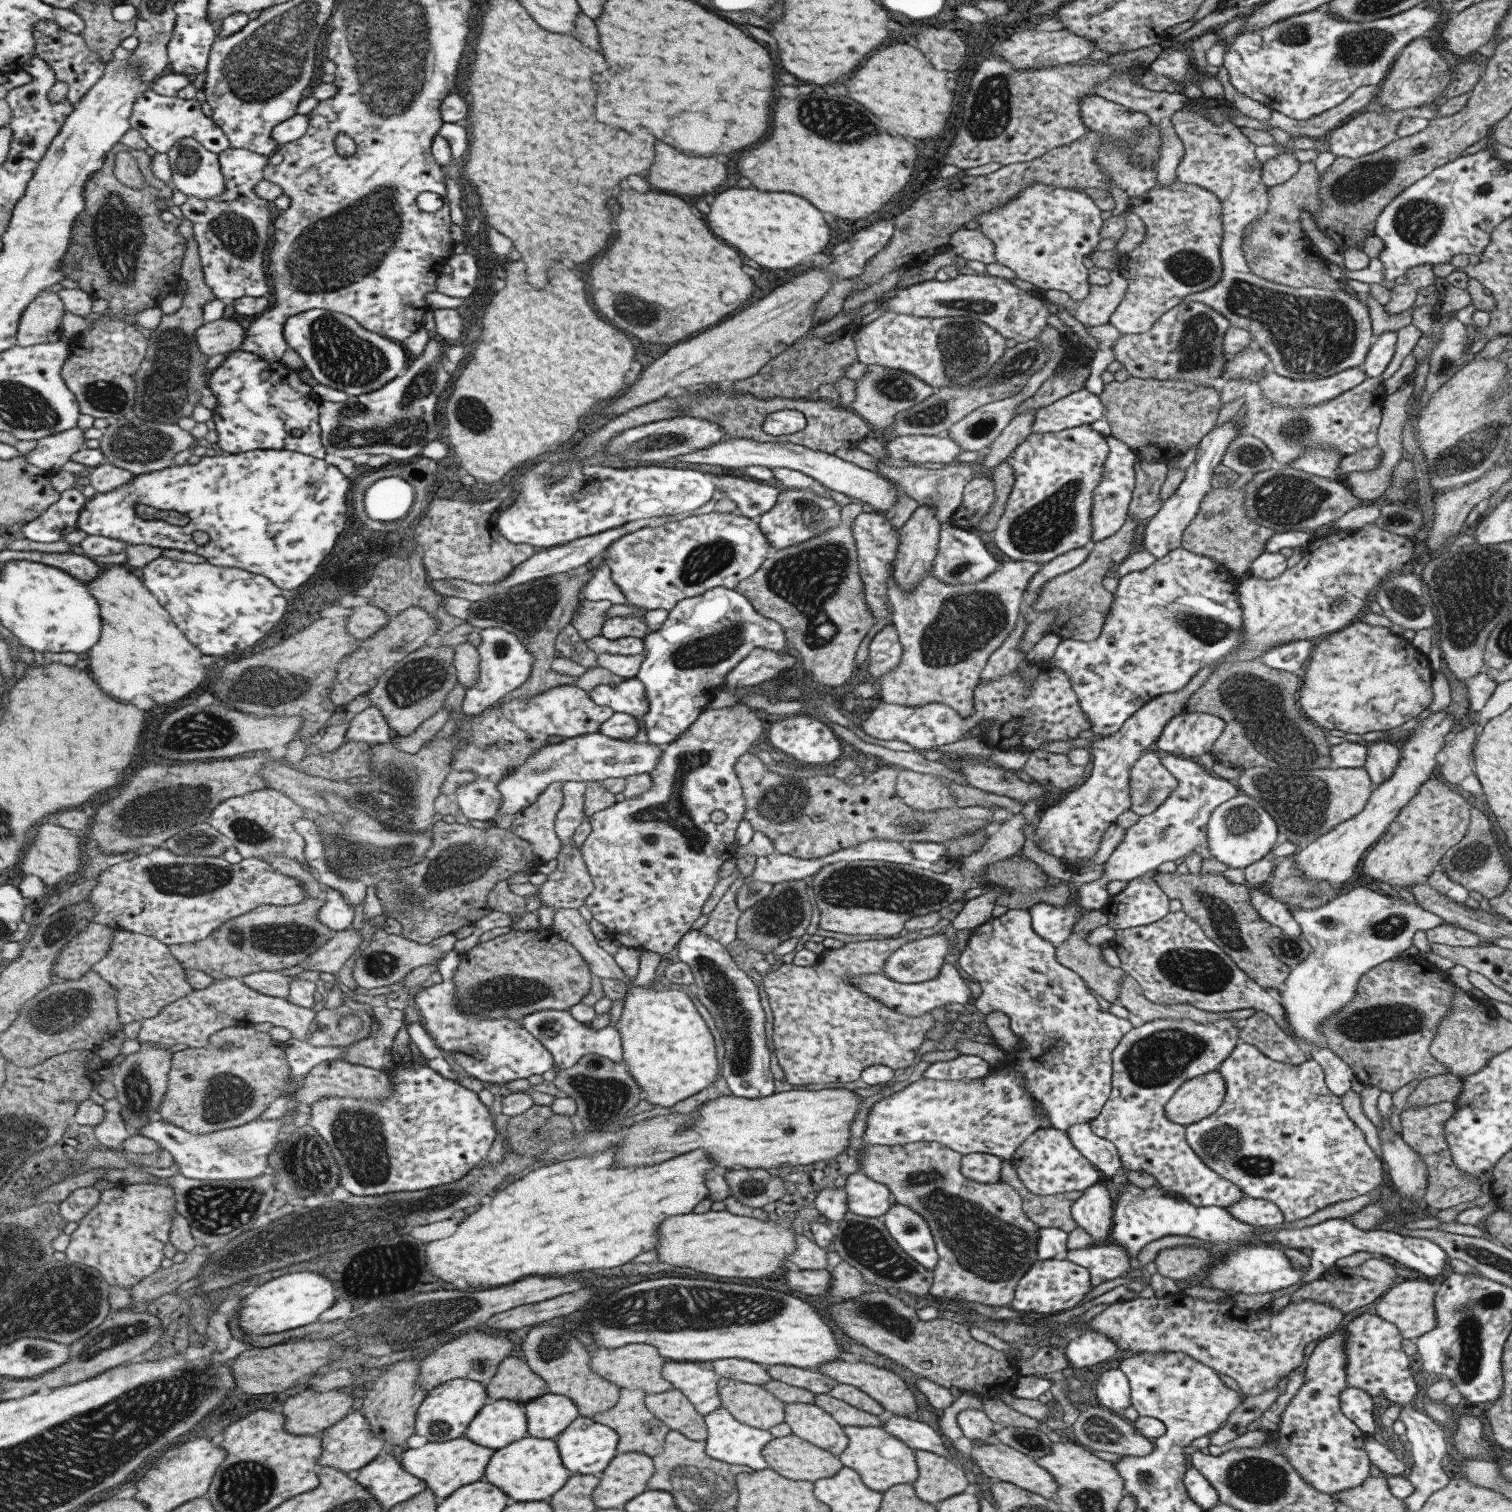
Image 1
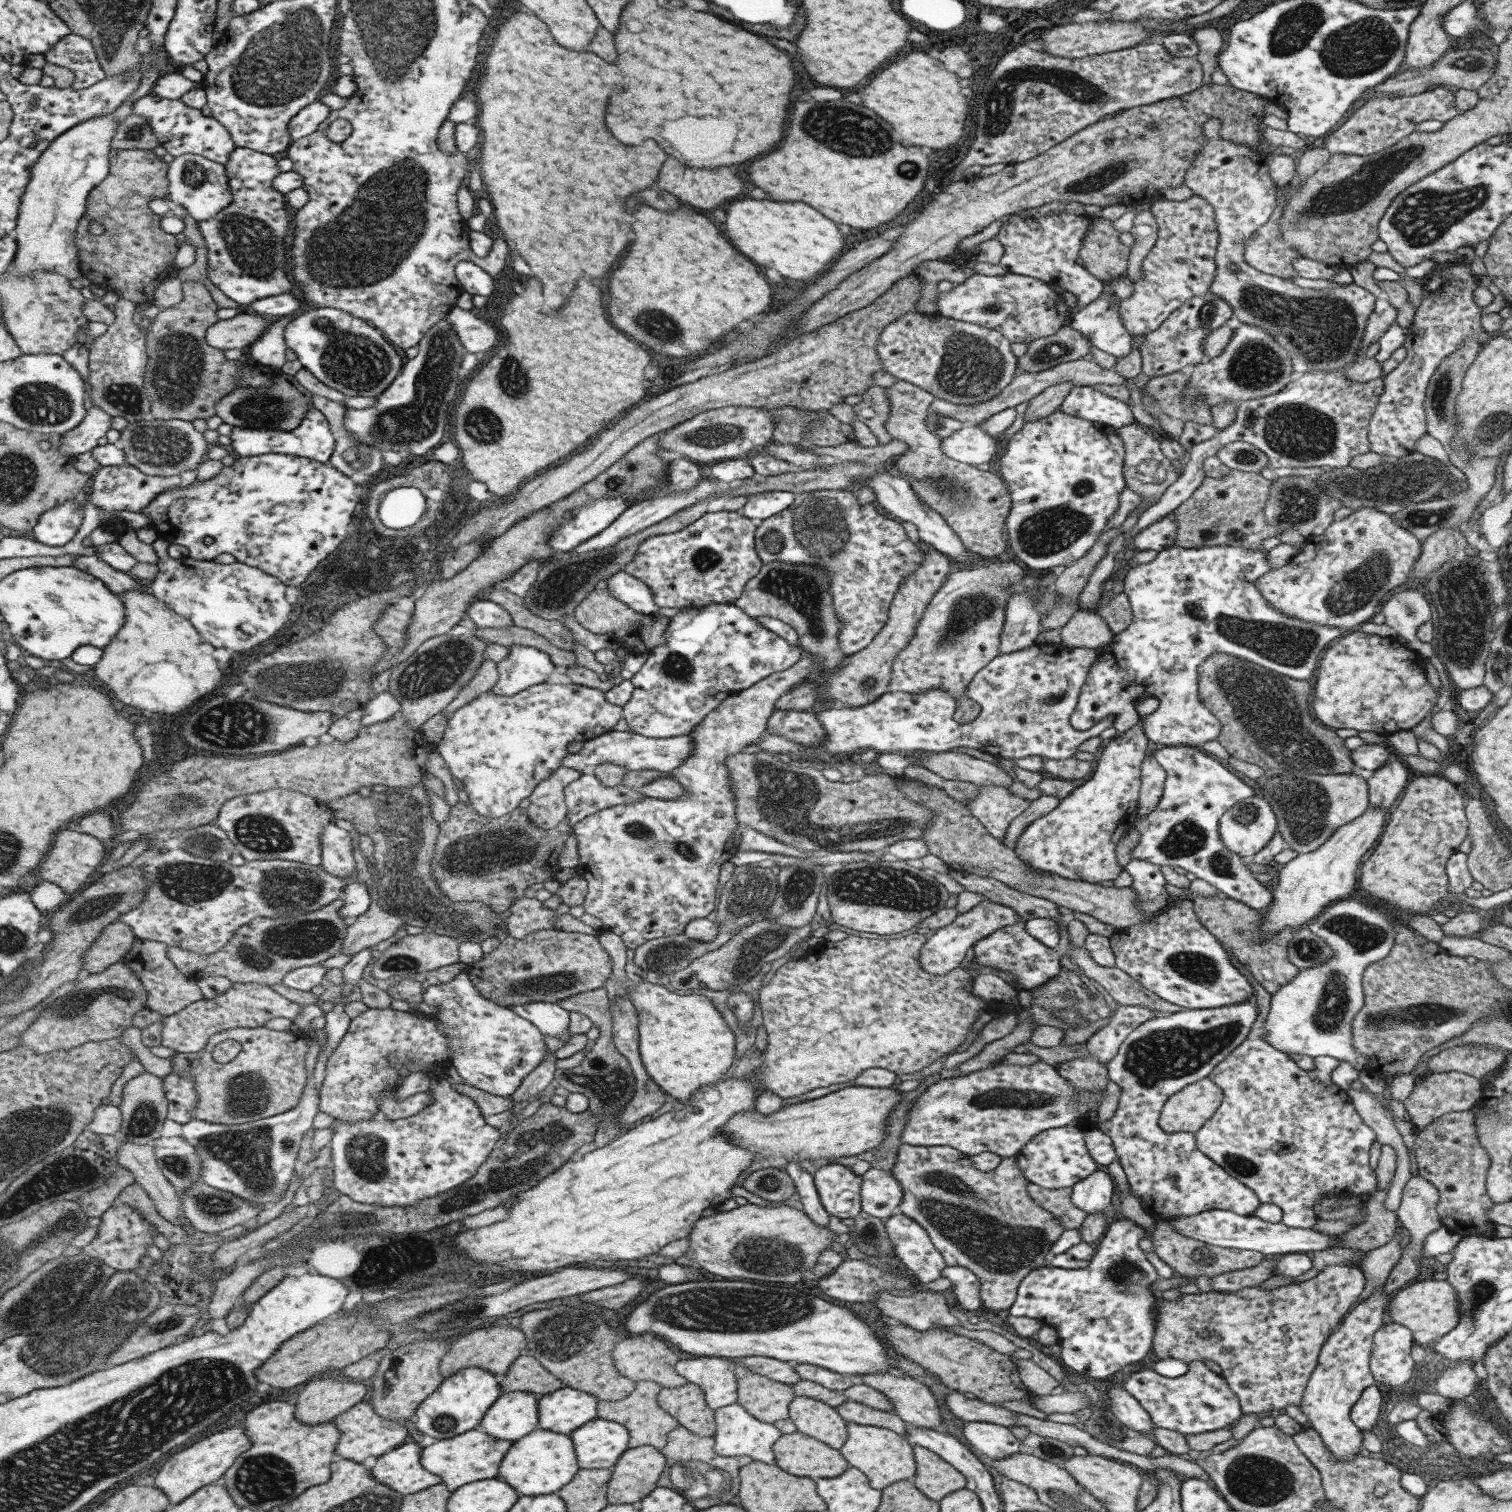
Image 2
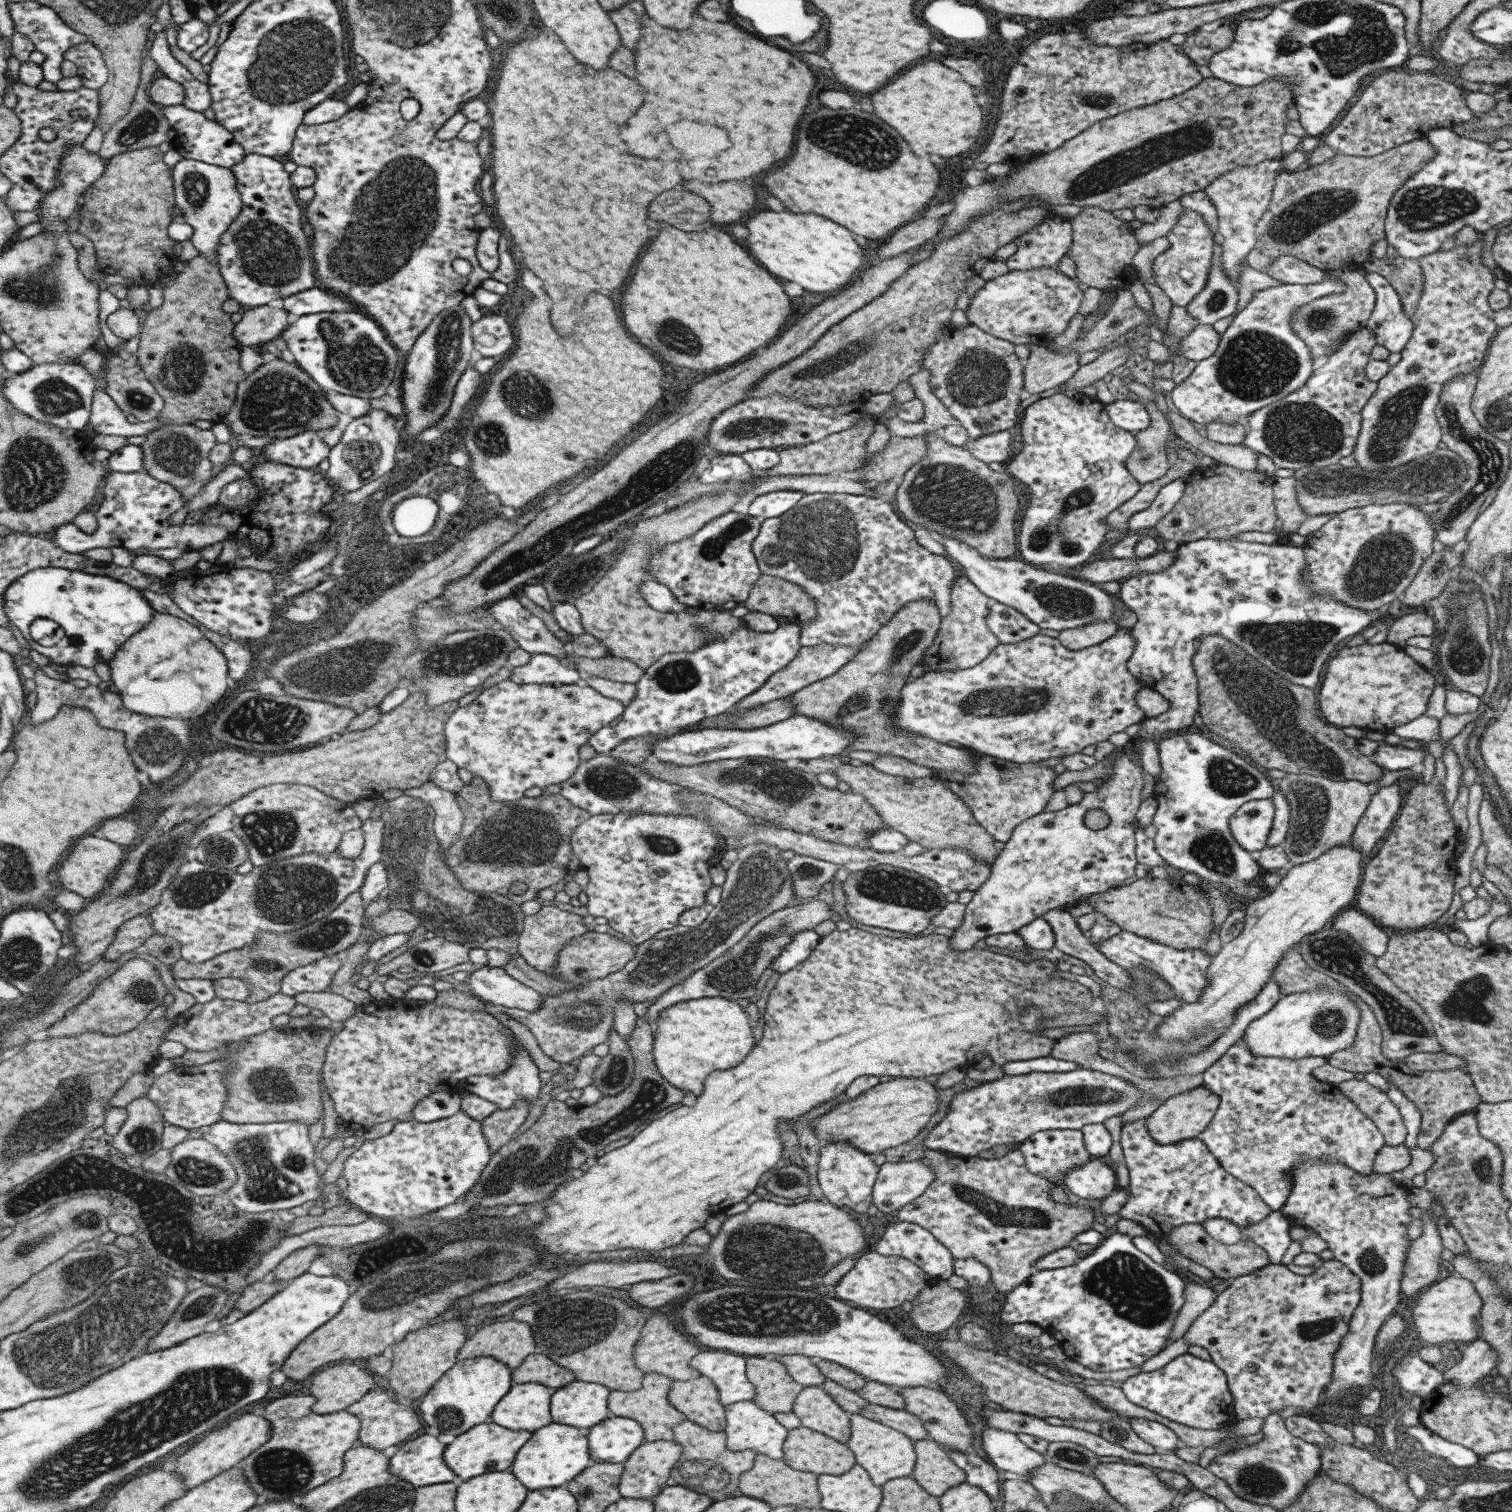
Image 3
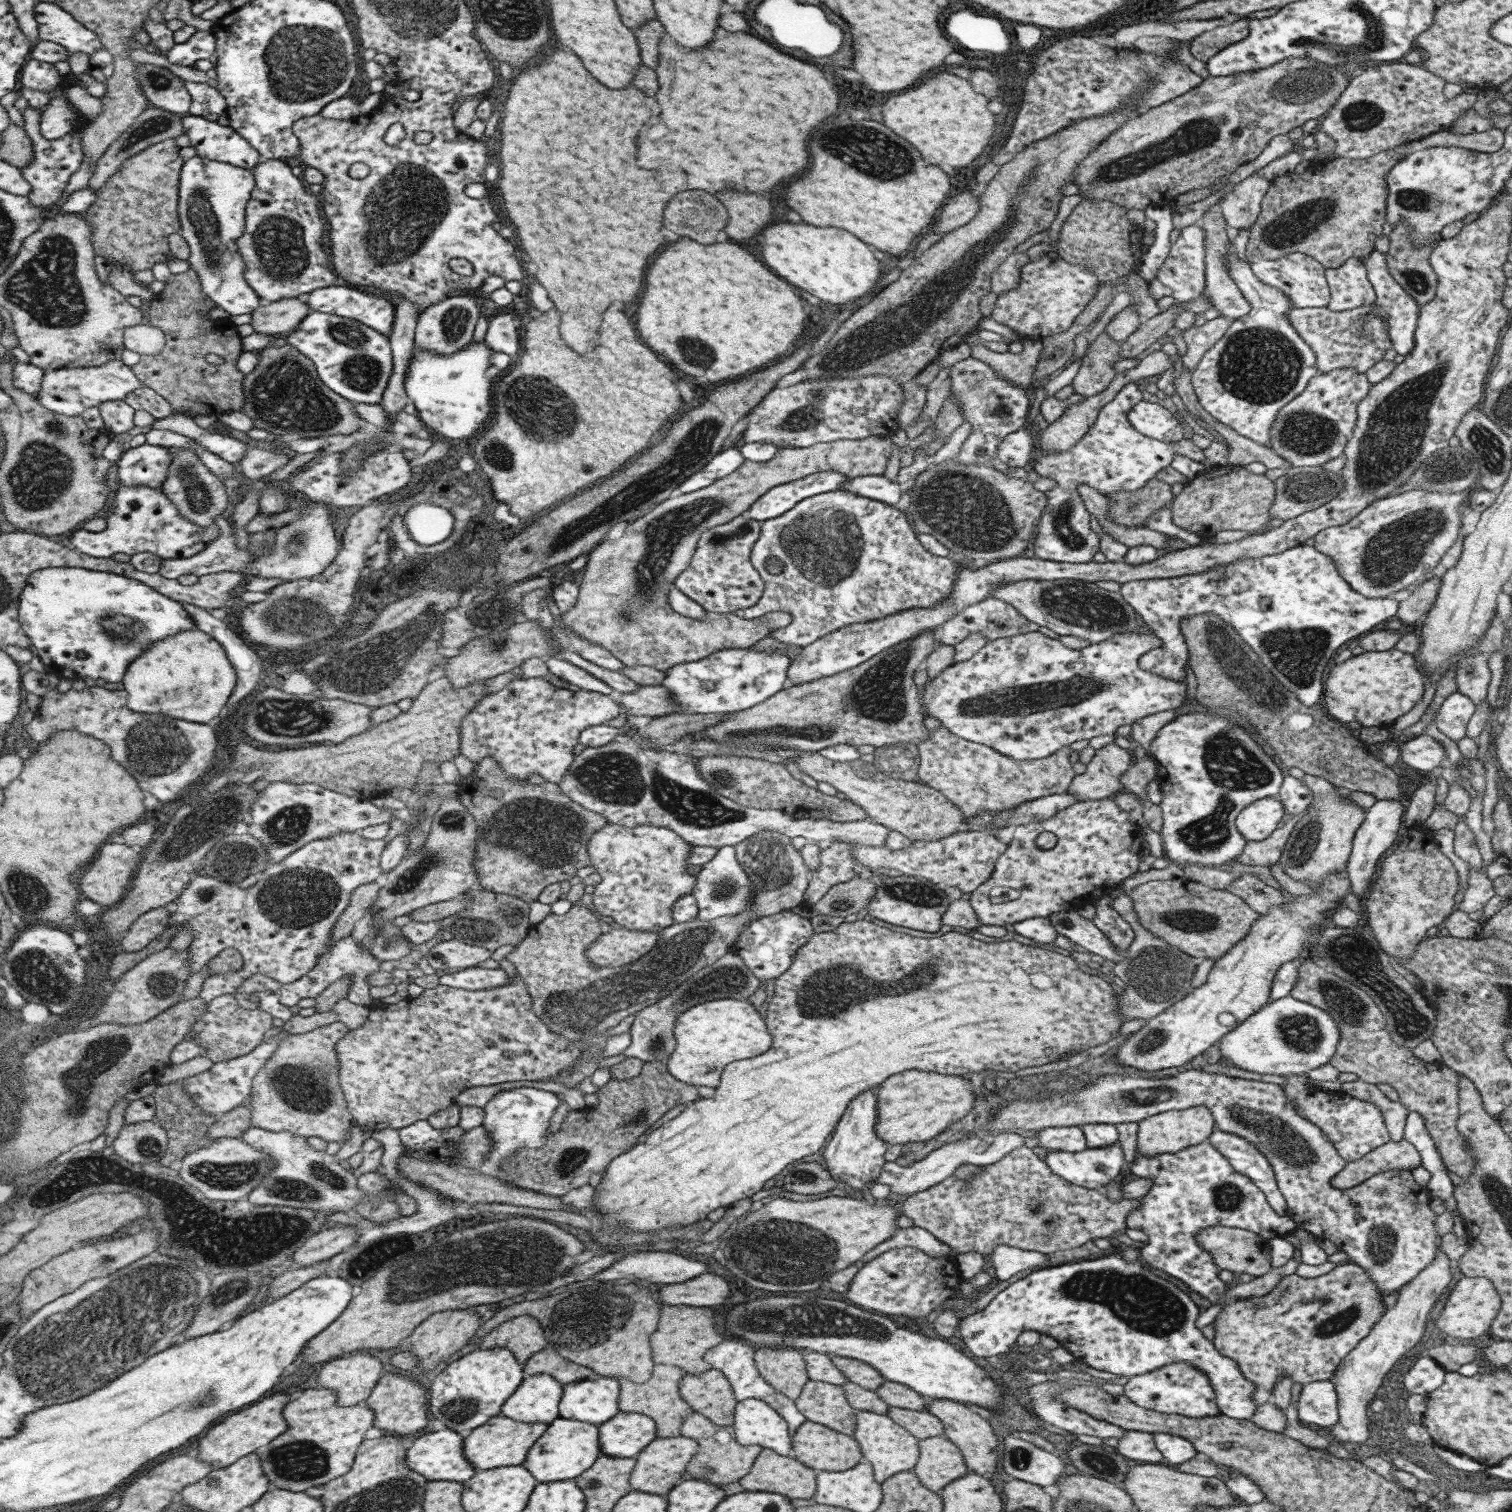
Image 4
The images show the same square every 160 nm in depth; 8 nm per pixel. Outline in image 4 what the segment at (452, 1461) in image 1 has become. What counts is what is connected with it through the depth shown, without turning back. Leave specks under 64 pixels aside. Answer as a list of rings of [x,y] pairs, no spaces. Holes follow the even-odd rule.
[[[498,1415],[478,1429],[466,1434],[465,1452],[469,1463],[477,1471],[499,1469],[501,1467],[523,1465],[534,1444],[546,1433],[546,1422],[519,1422],[506,1415]]]

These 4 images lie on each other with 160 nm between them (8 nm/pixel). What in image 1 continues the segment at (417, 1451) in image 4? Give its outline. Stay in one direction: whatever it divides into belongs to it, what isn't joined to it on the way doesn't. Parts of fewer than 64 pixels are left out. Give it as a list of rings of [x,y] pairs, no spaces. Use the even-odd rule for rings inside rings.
[[[383,1454],[363,1469],[356,1479],[383,1508],[392,1509],[428,1489],[425,1480],[405,1471],[398,1459]]]

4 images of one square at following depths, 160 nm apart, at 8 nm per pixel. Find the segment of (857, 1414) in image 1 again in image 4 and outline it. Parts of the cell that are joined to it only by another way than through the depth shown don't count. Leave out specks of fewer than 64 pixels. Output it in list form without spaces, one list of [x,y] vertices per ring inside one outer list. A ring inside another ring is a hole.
[[[889,1407],[884,1415],[888,1416],[895,1424],[901,1425],[901,1428],[907,1430],[917,1440],[942,1436],[941,1421],[925,1410],[916,1411]]]

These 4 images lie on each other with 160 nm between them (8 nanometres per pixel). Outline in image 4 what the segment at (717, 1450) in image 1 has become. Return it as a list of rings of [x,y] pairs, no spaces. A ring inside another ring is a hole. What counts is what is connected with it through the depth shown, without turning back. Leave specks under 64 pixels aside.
[[[756,1398],[737,1401],[732,1427],[741,1446],[757,1445],[786,1456],[790,1448],[787,1423],[768,1404]]]

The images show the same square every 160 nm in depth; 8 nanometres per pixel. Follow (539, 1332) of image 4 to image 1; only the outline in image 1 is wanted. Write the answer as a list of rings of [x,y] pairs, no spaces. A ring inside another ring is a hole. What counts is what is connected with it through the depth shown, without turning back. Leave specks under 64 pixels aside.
[[[475,1331],[438,1344],[435,1350],[420,1360],[420,1377],[418,1386],[423,1390],[434,1388],[457,1378],[468,1378],[477,1382],[487,1383],[499,1370],[499,1365],[513,1352],[513,1342],[495,1333]]]

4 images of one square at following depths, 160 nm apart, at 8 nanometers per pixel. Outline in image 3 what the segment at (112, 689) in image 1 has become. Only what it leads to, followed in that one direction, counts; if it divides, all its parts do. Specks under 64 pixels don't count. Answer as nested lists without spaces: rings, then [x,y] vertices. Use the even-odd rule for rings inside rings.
[[[155,611],[154,621],[134,634],[107,664],[125,706],[145,716],[205,716],[231,687],[228,658],[207,637],[195,623]]]

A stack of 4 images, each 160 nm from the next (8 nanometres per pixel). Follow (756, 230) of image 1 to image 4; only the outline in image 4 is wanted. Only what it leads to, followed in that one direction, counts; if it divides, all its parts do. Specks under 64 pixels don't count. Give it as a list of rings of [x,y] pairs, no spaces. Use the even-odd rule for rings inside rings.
[[[771,224],[758,232],[761,260],[771,272],[785,282],[817,296],[829,304],[849,304],[856,298],[872,292],[879,277],[878,260],[873,257],[867,243],[837,228],[817,228],[809,224]]]

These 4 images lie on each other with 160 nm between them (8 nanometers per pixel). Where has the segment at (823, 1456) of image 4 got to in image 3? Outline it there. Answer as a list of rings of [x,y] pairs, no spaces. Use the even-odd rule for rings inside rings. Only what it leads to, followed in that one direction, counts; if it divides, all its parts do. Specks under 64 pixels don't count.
[[[799,1426],[787,1431],[782,1444],[782,1459],[787,1467],[817,1475],[841,1475],[855,1464],[846,1443]]]

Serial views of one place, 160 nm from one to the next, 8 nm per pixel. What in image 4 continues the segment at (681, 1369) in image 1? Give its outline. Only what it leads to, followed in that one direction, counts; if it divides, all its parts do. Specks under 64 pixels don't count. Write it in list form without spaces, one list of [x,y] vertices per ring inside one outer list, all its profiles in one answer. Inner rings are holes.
[[[725,1339],[723,1342],[712,1346],[703,1353],[702,1359],[711,1365],[711,1369],[718,1370],[730,1384],[734,1399],[742,1401],[747,1398],[756,1398],[768,1404],[787,1423],[788,1429],[793,1432],[806,1418],[796,1409],[793,1400],[789,1400],[772,1386],[769,1386],[757,1372],[754,1365],[753,1353],[756,1348],[750,1343],[740,1339]]]

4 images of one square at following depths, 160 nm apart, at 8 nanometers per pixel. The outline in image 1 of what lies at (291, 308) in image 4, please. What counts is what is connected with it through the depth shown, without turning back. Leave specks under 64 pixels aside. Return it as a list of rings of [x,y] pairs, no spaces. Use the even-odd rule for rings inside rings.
[[[233,317],[205,323],[196,330],[199,348],[207,356],[227,355],[241,348],[246,337],[247,325]]]

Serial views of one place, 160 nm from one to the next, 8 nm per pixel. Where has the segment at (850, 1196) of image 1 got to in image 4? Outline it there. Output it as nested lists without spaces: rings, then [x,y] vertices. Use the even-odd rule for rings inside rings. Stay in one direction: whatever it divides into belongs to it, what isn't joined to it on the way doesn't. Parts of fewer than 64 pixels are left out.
[[[1014,1132],[983,1134],[982,1136],[972,1135],[968,1138],[961,1138],[941,1145],[941,1147],[929,1152],[921,1160],[909,1163],[908,1166],[897,1165],[895,1161],[885,1161],[875,1181],[879,1182],[879,1184],[887,1184],[890,1190],[889,1196],[893,1200],[900,1200],[941,1182],[945,1177],[954,1174],[955,1168],[960,1164],[987,1166],[997,1162],[1011,1150],[1015,1150],[1021,1145],[1023,1145],[1023,1136]]]

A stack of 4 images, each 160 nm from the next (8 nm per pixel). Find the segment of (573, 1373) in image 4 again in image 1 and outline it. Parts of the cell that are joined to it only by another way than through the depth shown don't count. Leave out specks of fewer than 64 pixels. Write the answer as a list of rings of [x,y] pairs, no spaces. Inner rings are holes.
[[[507,1357],[501,1365],[497,1374],[487,1382],[487,1390],[491,1401],[503,1400],[504,1398],[514,1399],[526,1403],[539,1398],[550,1392],[548,1384],[544,1378],[535,1374],[534,1370],[528,1365],[525,1358]]]

